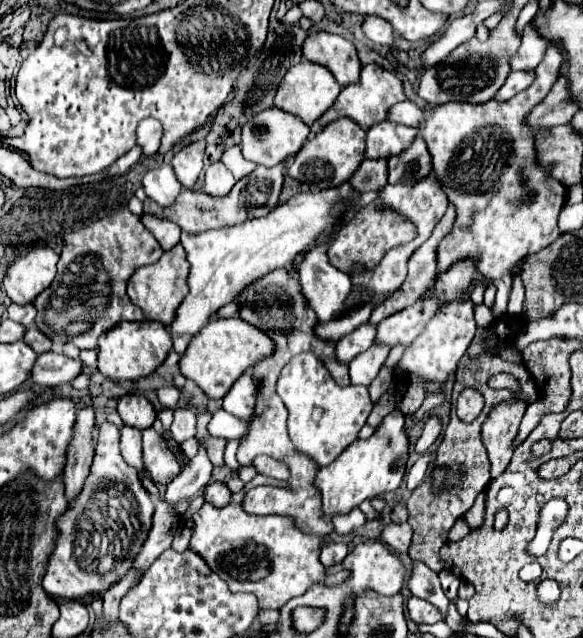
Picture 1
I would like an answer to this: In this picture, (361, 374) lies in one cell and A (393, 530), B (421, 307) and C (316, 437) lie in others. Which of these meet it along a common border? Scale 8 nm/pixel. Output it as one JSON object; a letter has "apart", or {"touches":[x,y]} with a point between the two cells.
{"A":"apart","B":{"touches":[382,344]},"C":{"touches":[360,384]}}

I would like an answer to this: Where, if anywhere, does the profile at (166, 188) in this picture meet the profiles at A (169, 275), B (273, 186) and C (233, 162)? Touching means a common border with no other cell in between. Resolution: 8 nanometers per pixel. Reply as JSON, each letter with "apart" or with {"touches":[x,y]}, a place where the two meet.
{"A":"apart","B":{"touches":[165,205]},"C":"apart"}

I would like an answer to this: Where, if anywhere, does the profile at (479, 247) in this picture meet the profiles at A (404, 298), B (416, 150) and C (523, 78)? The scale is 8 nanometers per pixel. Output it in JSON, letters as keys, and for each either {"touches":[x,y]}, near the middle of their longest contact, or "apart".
{"A":{"touches":[444,235]},"B":{"touches":[429,152]},"C":{"touches":[520,91]}}

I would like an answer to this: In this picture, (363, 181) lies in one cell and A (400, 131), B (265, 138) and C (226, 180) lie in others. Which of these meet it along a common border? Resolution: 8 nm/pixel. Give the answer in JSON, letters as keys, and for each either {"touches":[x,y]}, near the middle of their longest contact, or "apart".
{"A":{"touches":[376,159]},"B":"apart","C":"apart"}

